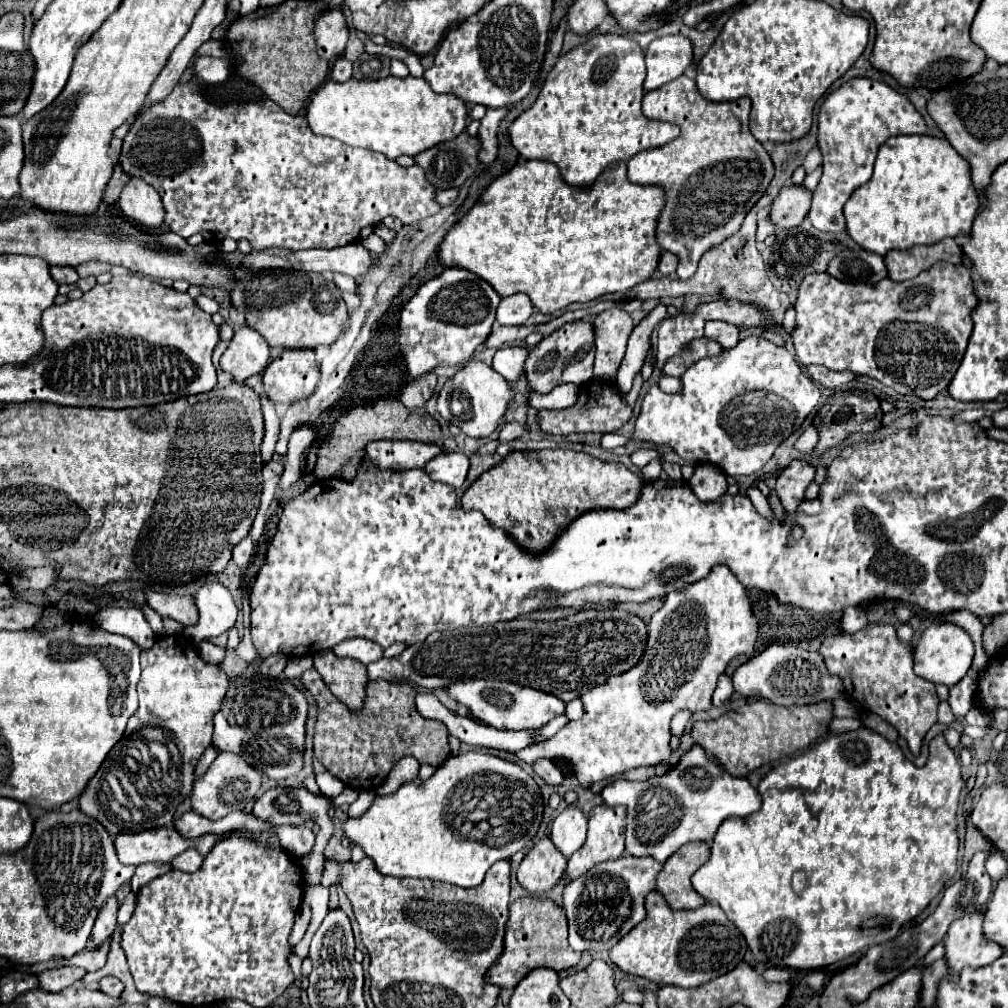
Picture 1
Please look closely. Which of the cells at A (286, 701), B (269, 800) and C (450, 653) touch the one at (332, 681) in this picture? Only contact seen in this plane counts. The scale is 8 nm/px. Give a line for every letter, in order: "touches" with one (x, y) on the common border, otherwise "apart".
A: apart
B: apart
C: touches (366, 672)

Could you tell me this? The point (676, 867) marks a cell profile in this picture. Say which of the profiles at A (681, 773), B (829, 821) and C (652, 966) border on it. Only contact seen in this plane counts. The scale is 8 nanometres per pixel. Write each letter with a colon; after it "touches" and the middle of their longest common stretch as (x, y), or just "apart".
A: touches (684, 845)
B: touches (694, 873)
C: touches (675, 908)

